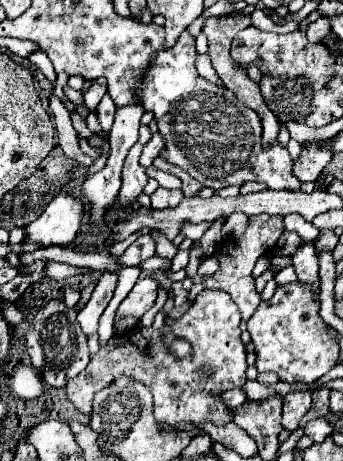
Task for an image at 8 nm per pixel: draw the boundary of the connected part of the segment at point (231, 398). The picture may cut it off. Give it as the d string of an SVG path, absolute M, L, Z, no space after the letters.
M241 388L227 390L227 392L223 392L223 394L221 394L221 398L223 398L223 402L225 402L229 408L235 408L235 406L239 406L239 404L243 404L243 402L245 402L245 394L243 394L243 390L241 390Z

